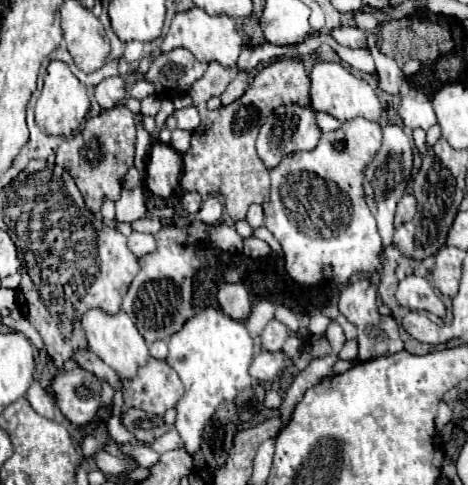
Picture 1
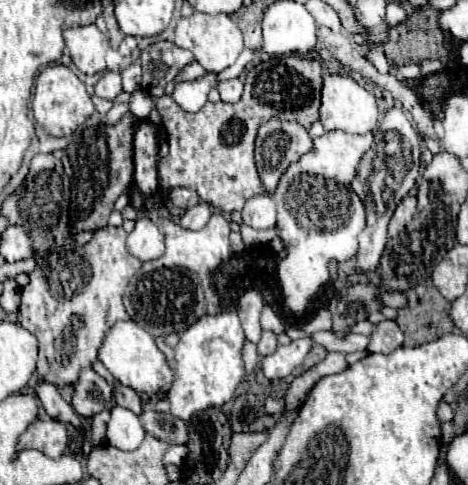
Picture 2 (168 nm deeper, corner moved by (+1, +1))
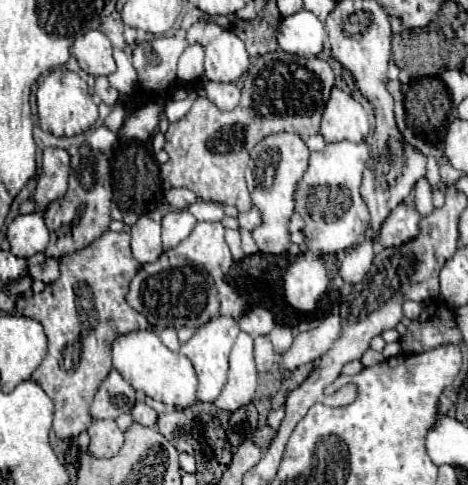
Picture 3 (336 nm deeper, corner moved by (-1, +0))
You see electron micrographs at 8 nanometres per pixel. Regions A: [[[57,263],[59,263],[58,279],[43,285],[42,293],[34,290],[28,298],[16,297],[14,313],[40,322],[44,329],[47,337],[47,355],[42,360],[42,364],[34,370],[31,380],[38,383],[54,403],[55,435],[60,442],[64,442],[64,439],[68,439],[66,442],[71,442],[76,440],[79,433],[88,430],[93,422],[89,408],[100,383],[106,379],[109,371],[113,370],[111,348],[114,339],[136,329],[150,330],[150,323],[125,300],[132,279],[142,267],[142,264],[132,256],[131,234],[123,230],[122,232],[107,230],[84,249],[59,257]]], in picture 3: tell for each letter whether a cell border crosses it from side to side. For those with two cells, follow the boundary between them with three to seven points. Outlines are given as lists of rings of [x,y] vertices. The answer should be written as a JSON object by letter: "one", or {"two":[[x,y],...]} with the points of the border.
{"A":"one"}

